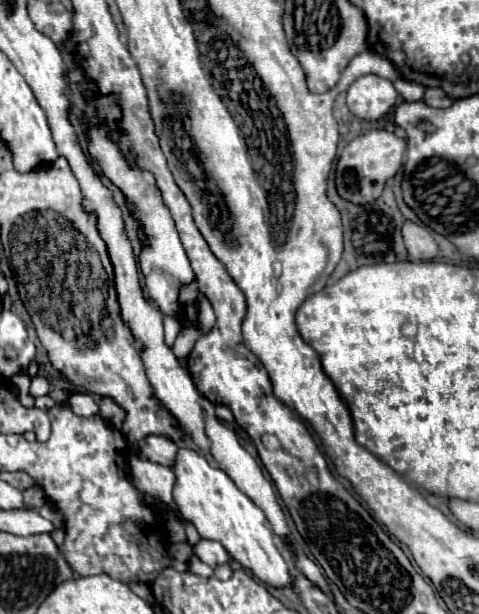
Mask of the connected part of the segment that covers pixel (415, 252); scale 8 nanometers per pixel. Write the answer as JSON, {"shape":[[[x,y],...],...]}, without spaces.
{"shape":[[[405,221],[403,223],[403,241],[405,247],[409,251],[409,259],[417,259],[417,261],[427,261],[437,257],[437,243],[433,241],[433,235],[429,233],[427,227],[415,225],[413,221]]]}

